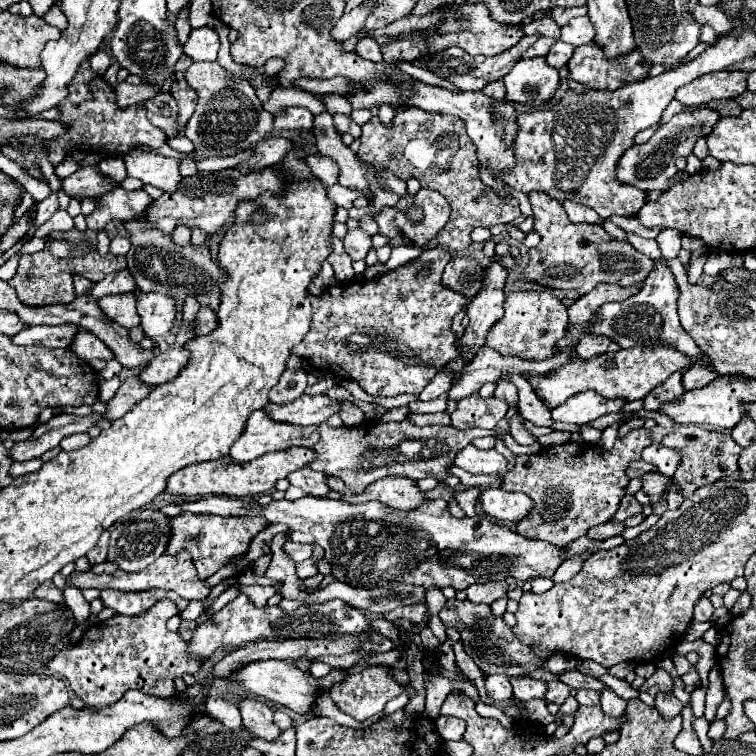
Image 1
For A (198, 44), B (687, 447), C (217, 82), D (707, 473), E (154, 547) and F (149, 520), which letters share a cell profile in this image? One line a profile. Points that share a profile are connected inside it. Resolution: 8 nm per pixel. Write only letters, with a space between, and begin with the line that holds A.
A
B D
C
E F

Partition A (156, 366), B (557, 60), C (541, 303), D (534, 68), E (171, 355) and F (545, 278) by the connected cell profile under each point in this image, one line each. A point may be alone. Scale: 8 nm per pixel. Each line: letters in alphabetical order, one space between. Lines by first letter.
A E
B
C
D
F

